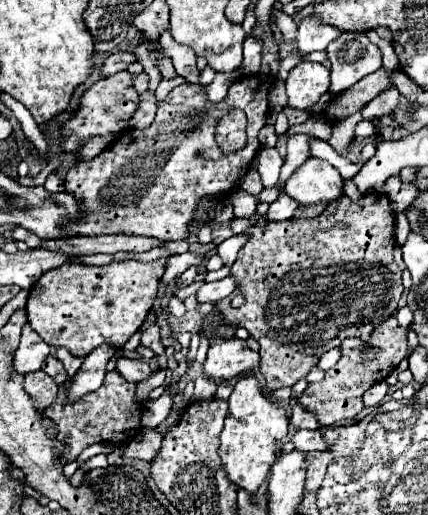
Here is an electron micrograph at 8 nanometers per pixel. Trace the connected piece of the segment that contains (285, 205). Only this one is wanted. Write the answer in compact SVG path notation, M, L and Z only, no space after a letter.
M280 193L280 197L274 203L270 203L270 209L266 213L266 219L268 221L284 221L284 219L290 219L294 215L296 207L298 207L296 201L292 201L286 193Z

